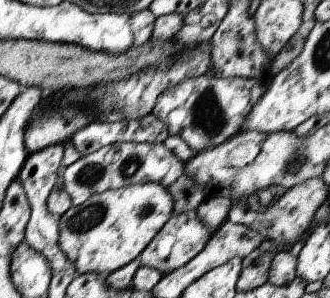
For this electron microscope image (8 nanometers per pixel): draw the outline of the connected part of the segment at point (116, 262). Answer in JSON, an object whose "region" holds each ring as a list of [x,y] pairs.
{"region":[[[138,183],[117,189],[108,189],[89,196],[78,206],[70,205],[70,208],[58,220],[57,245],[68,262],[73,264],[78,275],[96,273],[106,276],[128,264],[134,257],[138,257],[171,217],[172,210],[172,197],[161,184]]]}

